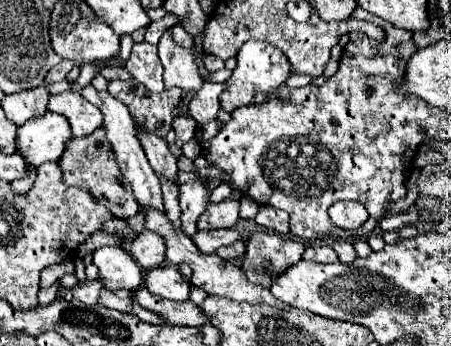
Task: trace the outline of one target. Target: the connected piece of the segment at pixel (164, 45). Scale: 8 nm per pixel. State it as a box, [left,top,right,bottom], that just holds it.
[159,32,203,96]

